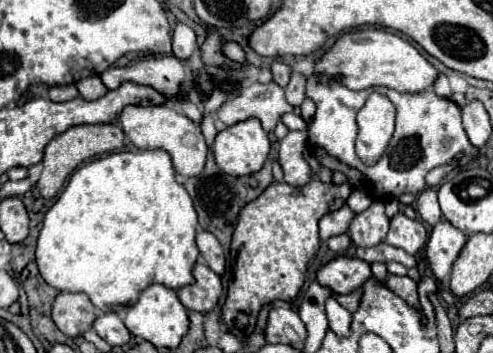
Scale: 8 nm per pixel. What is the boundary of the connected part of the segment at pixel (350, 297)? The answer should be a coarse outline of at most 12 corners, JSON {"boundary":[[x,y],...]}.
{"boundary":[[363,291],[346,295],[334,294],[343,307],[353,313],[359,307]]}

